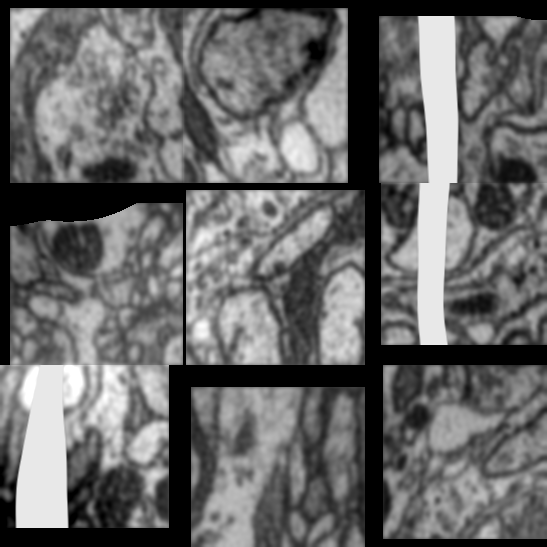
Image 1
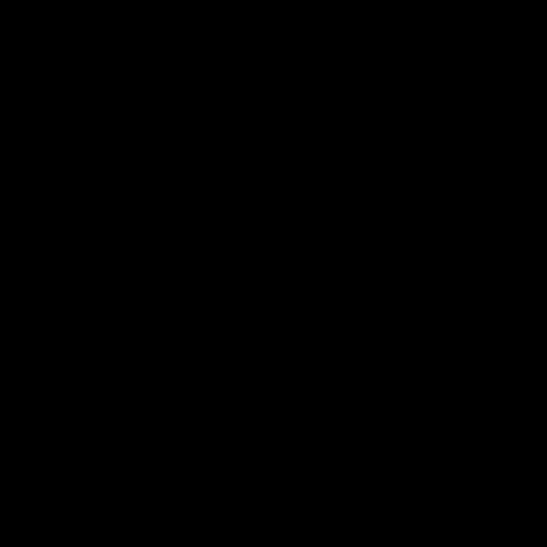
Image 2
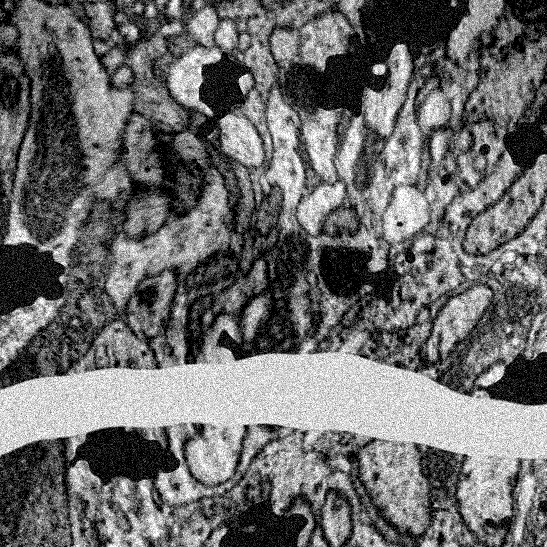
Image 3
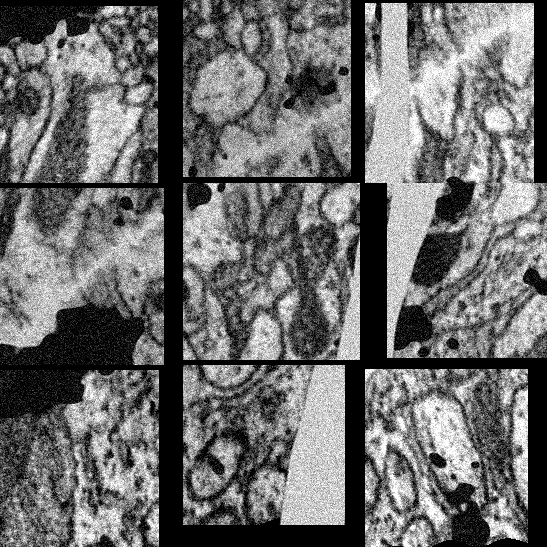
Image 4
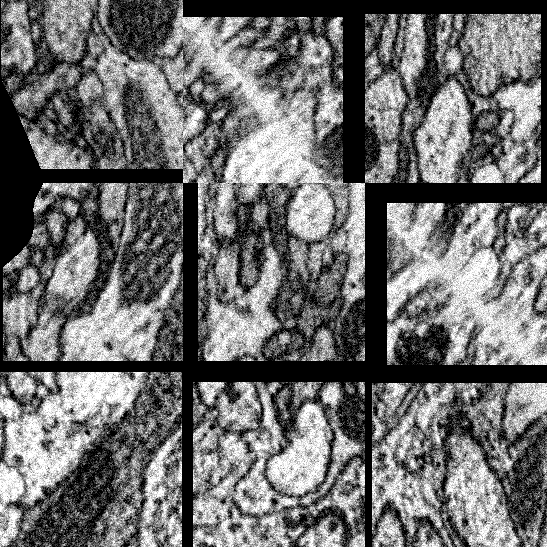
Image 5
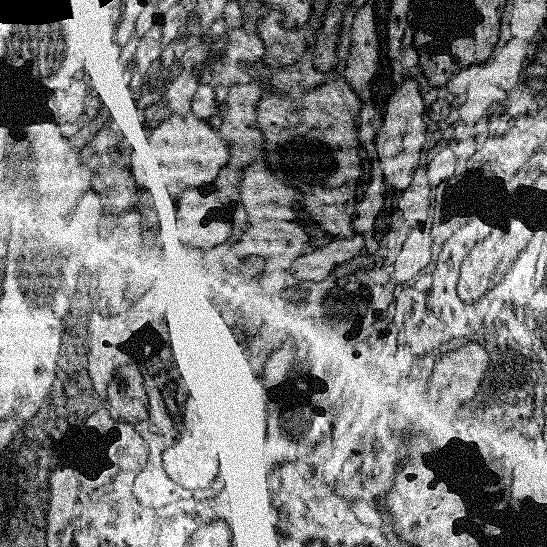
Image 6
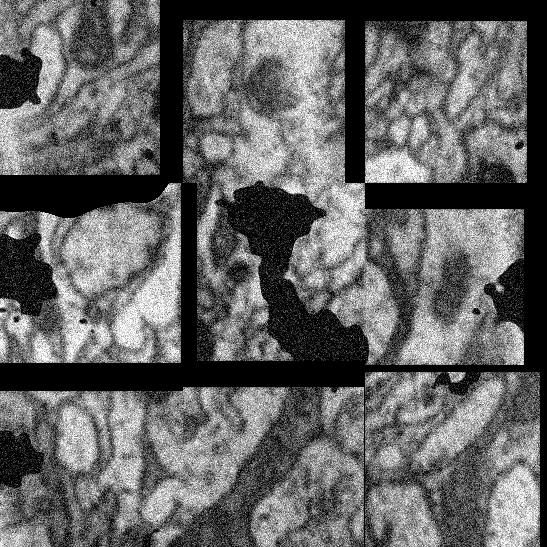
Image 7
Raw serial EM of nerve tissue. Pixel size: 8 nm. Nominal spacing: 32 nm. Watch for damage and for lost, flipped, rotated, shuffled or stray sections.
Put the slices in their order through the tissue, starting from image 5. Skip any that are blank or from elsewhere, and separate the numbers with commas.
5, 6, 3, 4, 7, 1

